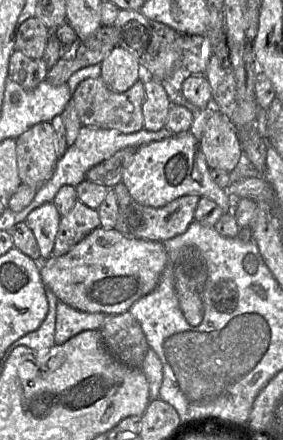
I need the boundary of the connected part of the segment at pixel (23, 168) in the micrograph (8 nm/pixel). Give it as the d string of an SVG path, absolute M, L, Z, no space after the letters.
M41 122L16 139L21 184L40 189L53 176L59 160L57 135L50 122Z

